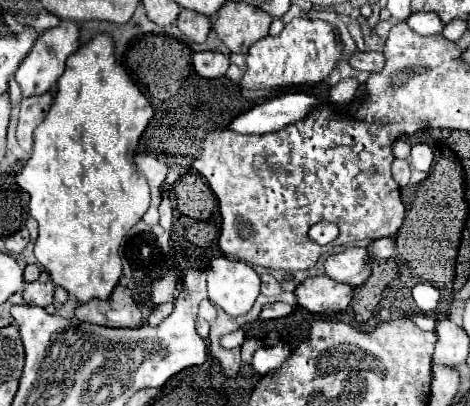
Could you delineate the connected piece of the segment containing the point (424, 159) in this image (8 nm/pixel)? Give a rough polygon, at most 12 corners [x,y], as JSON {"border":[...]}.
{"border":[[414,144],[410,164],[428,172],[432,166],[432,150],[428,144]]}

